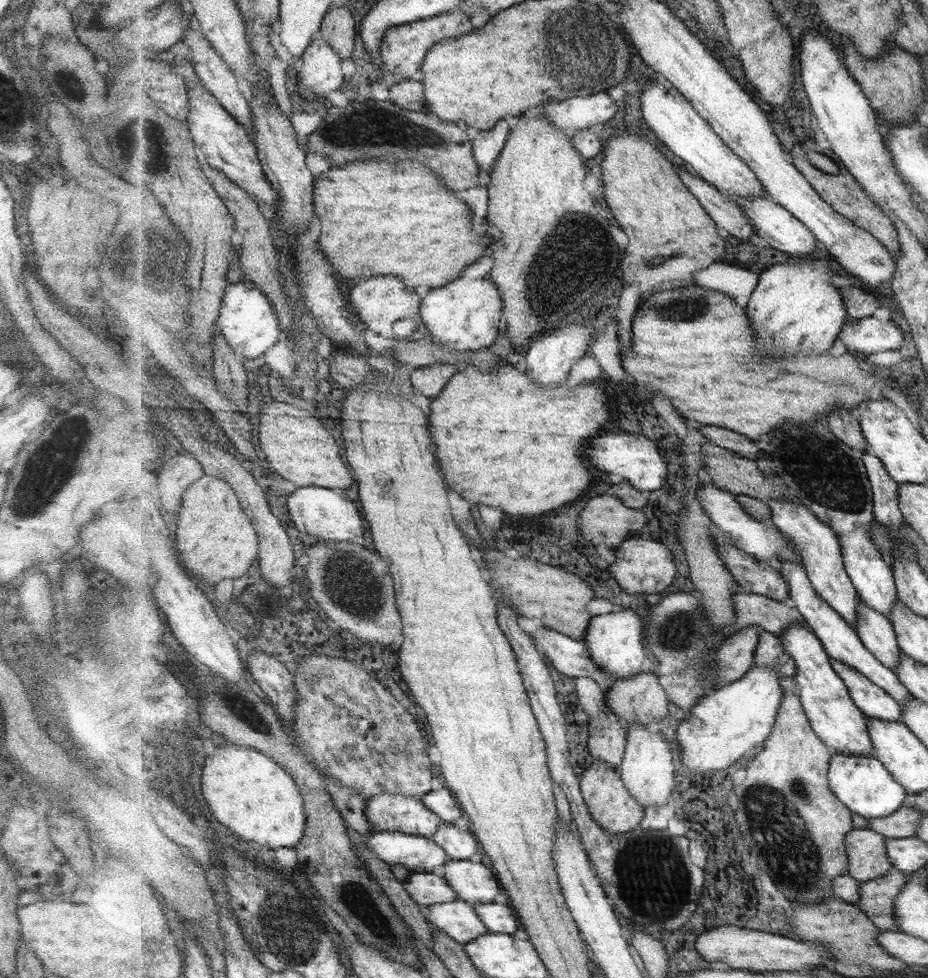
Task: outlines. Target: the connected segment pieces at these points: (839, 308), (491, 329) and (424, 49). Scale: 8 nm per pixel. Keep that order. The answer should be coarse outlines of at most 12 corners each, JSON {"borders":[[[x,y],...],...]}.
{"borders":[[[827,261],[776,264],[747,308],[760,354],[827,353],[848,304]],[[488,277],[433,288],[420,316],[433,342],[489,348],[505,302]],[[464,10],[391,27],[382,68],[422,72],[434,44],[475,30]]]}

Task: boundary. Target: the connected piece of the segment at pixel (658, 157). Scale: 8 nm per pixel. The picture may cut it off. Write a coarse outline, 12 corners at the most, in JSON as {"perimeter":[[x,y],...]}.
{"perimeter":[[644,135],[602,153],[641,302],[694,284],[723,230]]}

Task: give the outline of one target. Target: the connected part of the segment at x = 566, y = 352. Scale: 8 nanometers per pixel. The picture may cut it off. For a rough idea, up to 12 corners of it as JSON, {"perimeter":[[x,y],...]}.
{"perimeter":[[577,322],[530,346],[538,386],[564,384],[587,354],[592,324]]}

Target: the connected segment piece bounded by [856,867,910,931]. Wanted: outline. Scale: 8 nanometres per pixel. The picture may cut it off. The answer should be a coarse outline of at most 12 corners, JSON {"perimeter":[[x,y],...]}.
{"perimeter":[[893,867],[860,884],[861,907],[881,931],[897,931],[896,898],[910,874]]}

